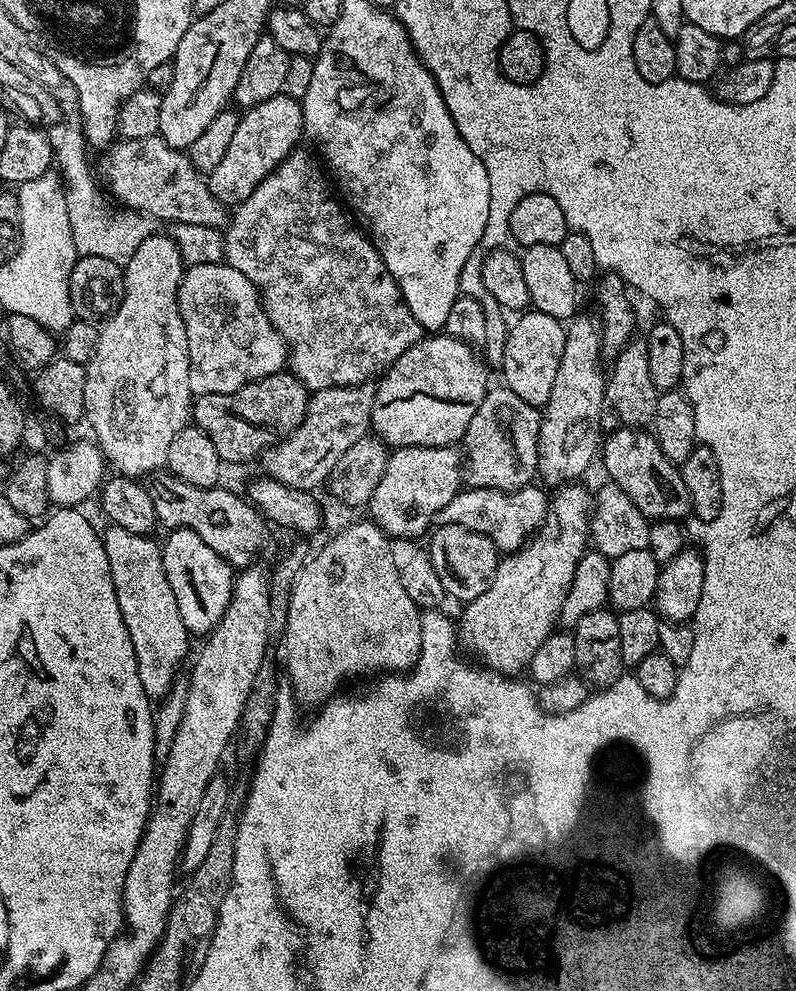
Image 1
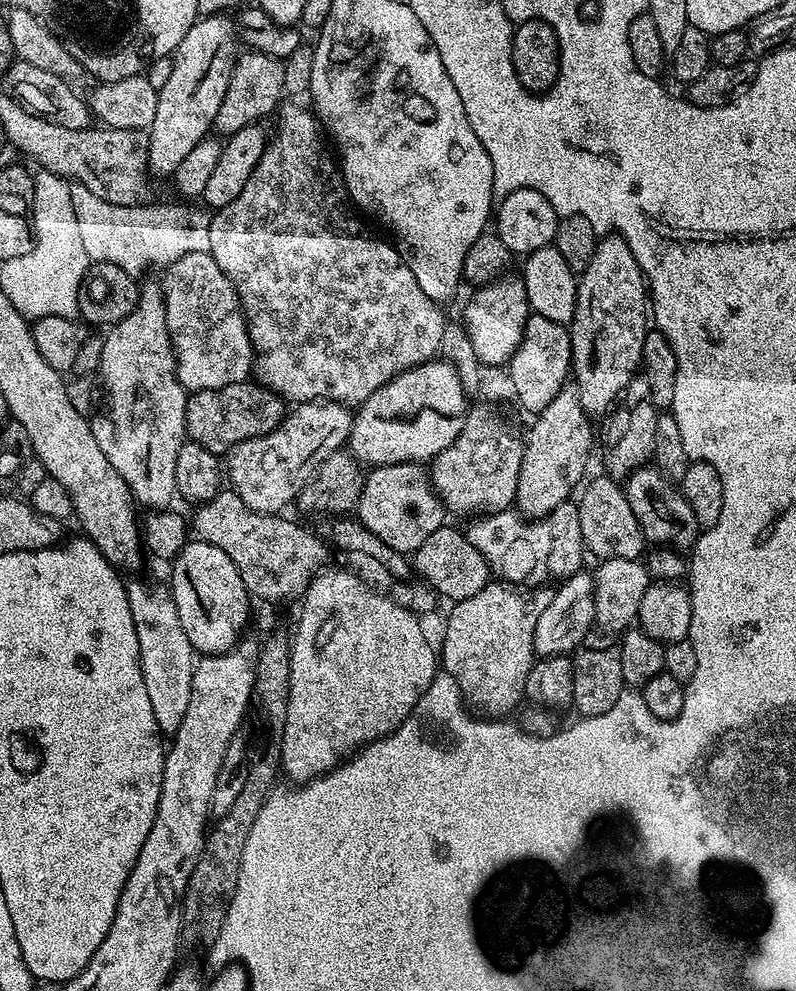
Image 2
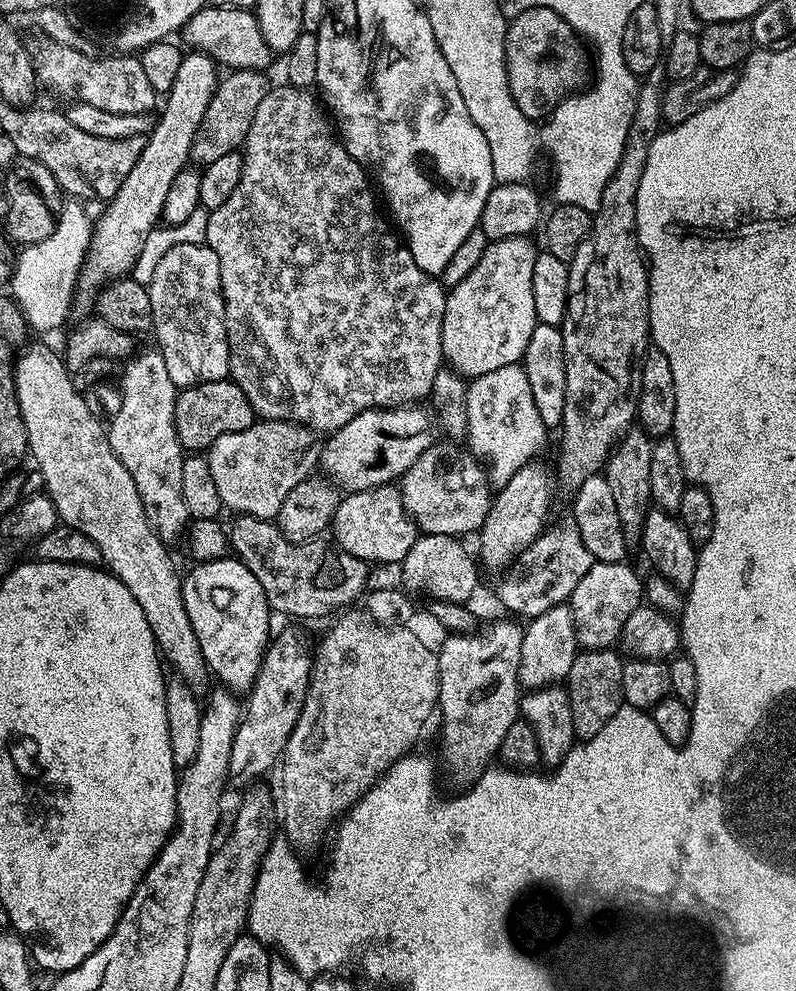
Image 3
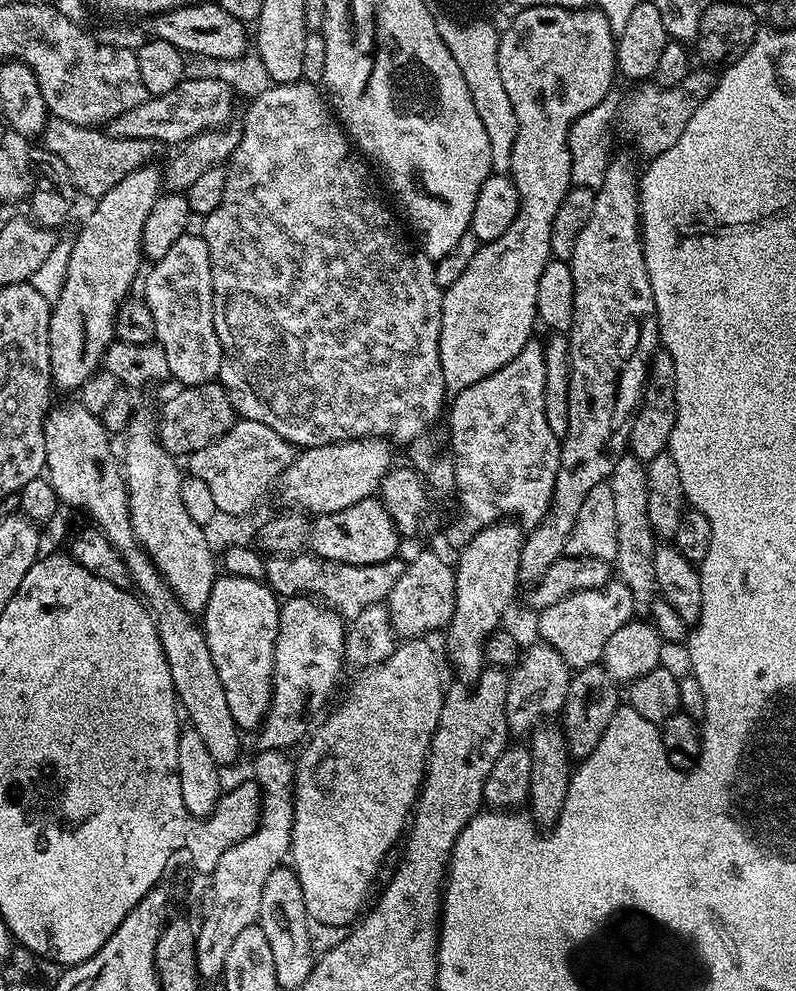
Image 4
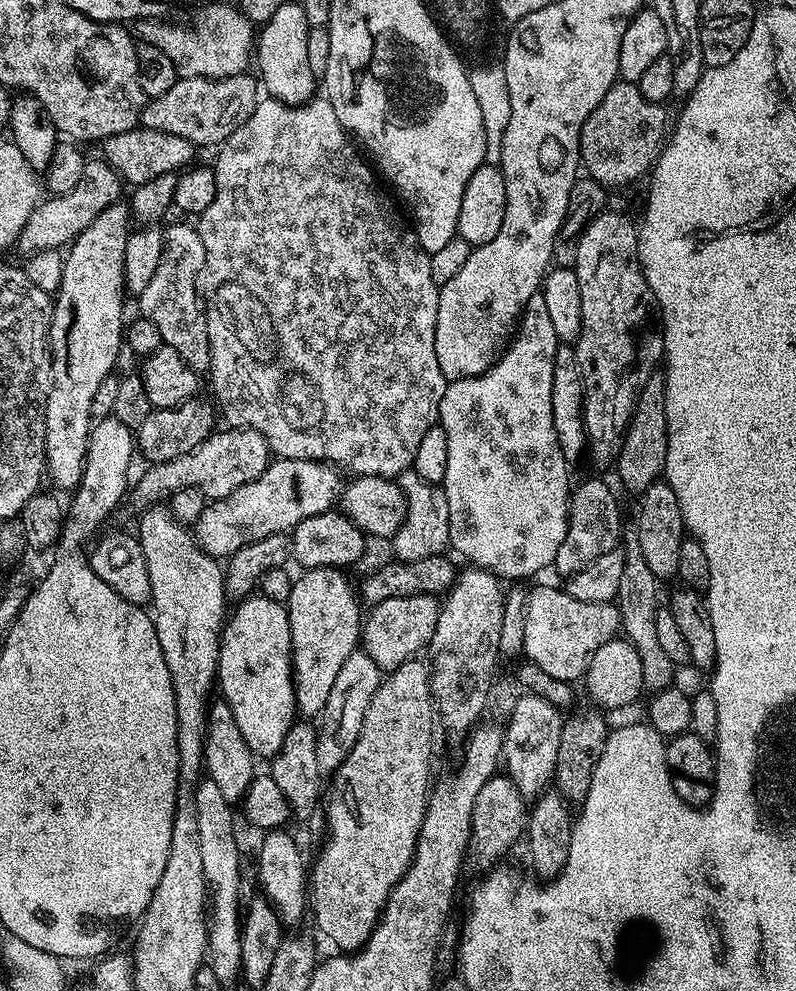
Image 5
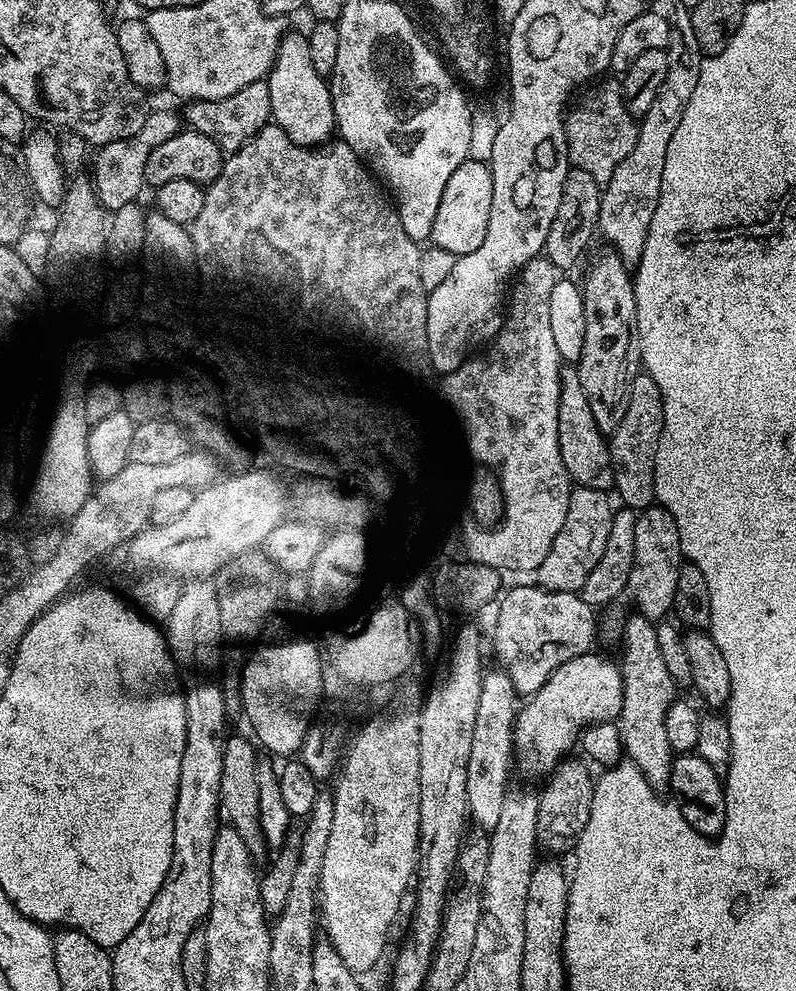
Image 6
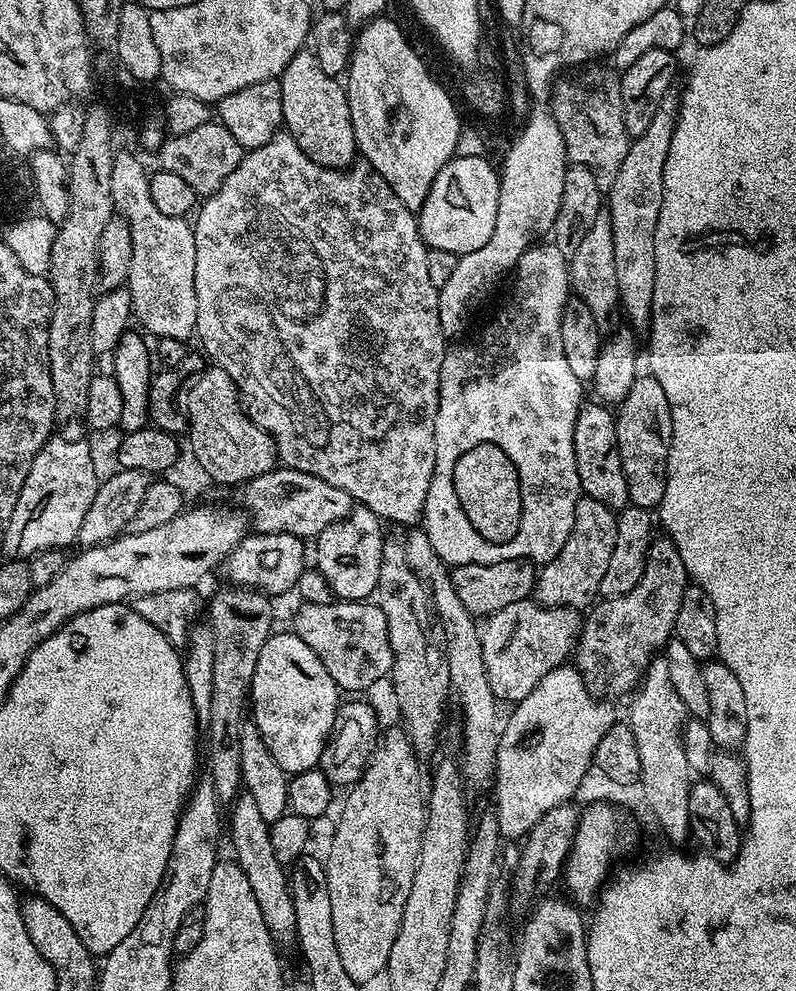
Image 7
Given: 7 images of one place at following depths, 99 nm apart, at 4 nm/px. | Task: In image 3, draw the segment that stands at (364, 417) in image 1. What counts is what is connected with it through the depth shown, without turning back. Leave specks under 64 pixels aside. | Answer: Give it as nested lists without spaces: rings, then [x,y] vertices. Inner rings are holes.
[[[263,418],[246,430],[219,436],[207,448],[206,459],[224,508],[241,516],[275,518],[278,510],[282,510],[282,502],[286,502],[286,494],[317,471],[322,444],[316,439],[317,433],[303,424]]]

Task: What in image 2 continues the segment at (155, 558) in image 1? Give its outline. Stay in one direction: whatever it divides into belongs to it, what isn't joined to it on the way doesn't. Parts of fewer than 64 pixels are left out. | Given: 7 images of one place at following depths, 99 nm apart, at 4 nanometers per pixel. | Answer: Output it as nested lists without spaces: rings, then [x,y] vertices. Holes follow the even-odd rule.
[[[129,579],[126,587],[130,614],[134,614],[134,630],[138,630],[142,676],[156,725],[161,733],[174,734],[182,726],[186,708],[190,706],[190,686],[198,656],[190,646],[190,638],[186,638],[186,630],[182,630],[182,622],[178,622],[178,610],[167,583],[147,584],[144,580]]]

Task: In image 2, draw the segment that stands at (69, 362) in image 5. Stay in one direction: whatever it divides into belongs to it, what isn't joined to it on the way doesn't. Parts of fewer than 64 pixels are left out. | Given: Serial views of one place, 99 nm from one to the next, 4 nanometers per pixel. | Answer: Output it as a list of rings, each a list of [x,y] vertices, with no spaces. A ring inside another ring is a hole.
[[[228,14],[205,16],[184,30],[182,42],[176,45],[172,69],[166,86],[158,89],[158,111],[148,133],[148,167],[164,178],[171,177],[186,154],[213,131],[218,106],[226,98],[230,74],[238,55],[238,28]]]

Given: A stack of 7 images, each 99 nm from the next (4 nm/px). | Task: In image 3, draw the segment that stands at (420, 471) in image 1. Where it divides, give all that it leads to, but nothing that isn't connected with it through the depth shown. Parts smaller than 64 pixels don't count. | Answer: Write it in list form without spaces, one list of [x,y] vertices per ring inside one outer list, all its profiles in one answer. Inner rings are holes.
[[[395,483],[347,493],[334,514],[330,532],[335,544],[343,552],[354,554],[354,558],[371,562],[373,565],[399,565],[406,558],[406,554],[410,554],[410,546],[414,546],[418,535],[416,523],[408,515],[400,497],[400,489]]]

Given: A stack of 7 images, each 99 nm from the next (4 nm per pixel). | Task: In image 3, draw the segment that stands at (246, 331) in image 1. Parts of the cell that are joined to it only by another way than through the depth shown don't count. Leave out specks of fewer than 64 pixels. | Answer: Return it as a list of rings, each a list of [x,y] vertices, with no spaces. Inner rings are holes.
[[[179,244],[162,258],[155,268],[150,282],[146,285],[150,294],[150,310],[152,311],[151,331],[156,332],[155,347],[166,362],[166,370],[170,373],[170,382],[174,382],[177,390],[190,386],[198,386],[202,382],[218,382],[229,379],[228,374],[228,335],[224,321],[224,299],[222,298],[222,282],[218,254],[203,244]]]

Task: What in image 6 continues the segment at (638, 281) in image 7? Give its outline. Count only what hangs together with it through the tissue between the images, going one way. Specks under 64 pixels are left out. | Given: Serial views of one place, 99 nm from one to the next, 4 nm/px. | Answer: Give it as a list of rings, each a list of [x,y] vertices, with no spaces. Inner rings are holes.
[[[678,6],[671,13],[672,38],[666,49],[669,69],[654,103],[641,117],[634,150],[626,156],[625,161],[614,170],[614,178],[602,192],[602,210],[600,211],[599,231],[609,240],[611,247],[629,268],[637,267],[643,258],[646,240],[649,236],[650,224],[654,211],[661,197],[662,171],[665,170],[666,153],[670,140],[682,118],[686,116],[686,105],[690,102],[694,89],[698,86],[704,55],[694,36],[691,22],[691,11]]]

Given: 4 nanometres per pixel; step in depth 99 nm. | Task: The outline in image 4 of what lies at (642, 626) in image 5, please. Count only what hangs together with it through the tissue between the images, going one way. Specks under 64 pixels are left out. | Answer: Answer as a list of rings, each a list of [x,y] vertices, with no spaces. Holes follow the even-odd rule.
[[[631,454],[621,455],[620,461],[608,475],[606,483],[614,497],[614,522],[618,525],[618,554],[614,572],[619,583],[625,584],[636,603],[636,612],[651,613],[652,602],[657,595],[654,578],[654,554],[658,537],[650,526],[650,513],[646,510],[646,464]]]

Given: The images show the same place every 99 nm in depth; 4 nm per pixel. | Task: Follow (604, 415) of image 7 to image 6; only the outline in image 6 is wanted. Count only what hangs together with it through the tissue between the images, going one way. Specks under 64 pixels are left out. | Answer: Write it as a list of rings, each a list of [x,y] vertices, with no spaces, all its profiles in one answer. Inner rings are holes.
[[[564,366],[560,370],[560,397],[558,398],[558,442],[562,450],[563,461],[568,467],[568,474],[573,481],[582,488],[611,489],[616,483],[616,465],[612,462],[612,450],[609,437],[604,436],[600,424],[596,421],[598,415],[592,399],[586,394],[586,390],[580,381],[580,373],[575,367]]]

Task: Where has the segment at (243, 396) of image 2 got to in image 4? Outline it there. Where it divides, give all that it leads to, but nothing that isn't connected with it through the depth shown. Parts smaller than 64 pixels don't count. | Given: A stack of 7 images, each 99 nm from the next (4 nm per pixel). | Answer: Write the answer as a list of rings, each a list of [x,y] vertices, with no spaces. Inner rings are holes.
[[[219,382],[211,384],[190,384],[181,387],[161,408],[158,408],[158,431],[165,450],[177,458],[187,458],[192,453],[210,446],[226,430],[236,423],[236,407],[232,404],[224,385]]]

